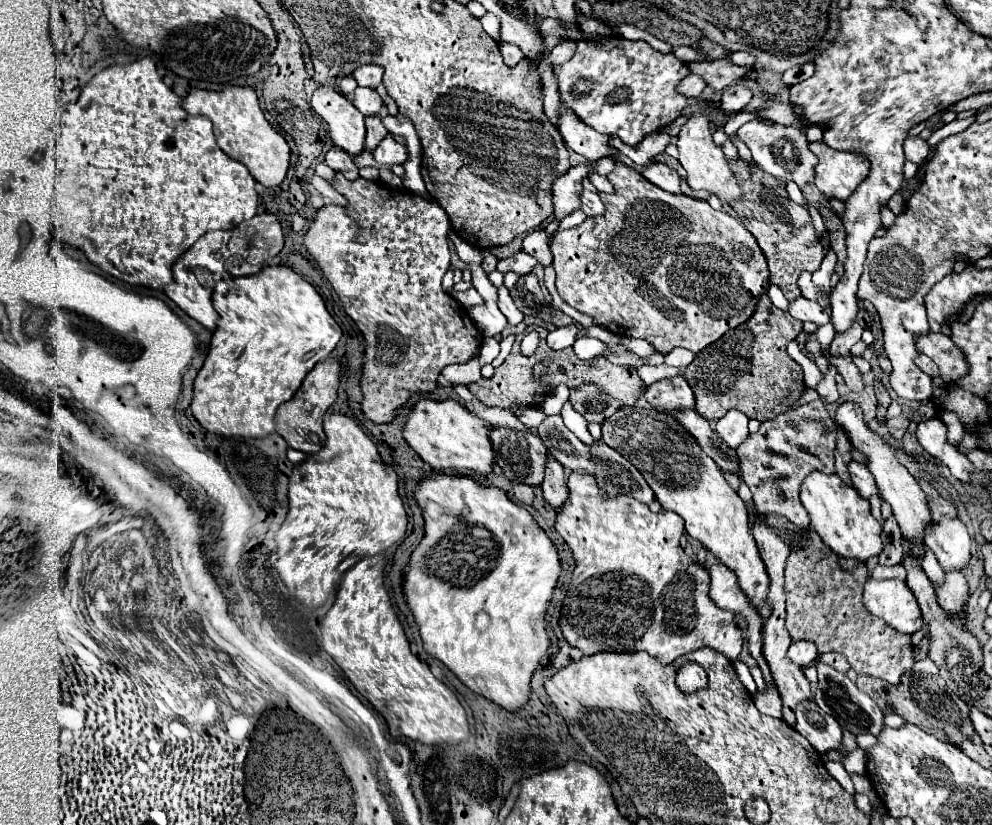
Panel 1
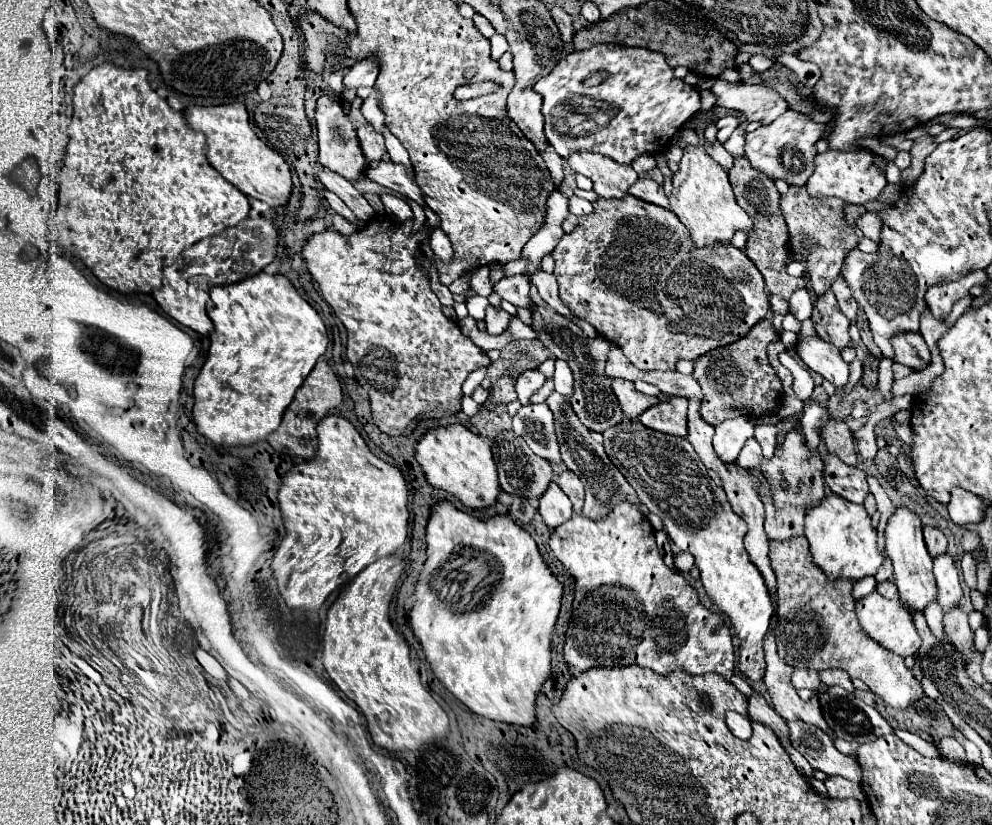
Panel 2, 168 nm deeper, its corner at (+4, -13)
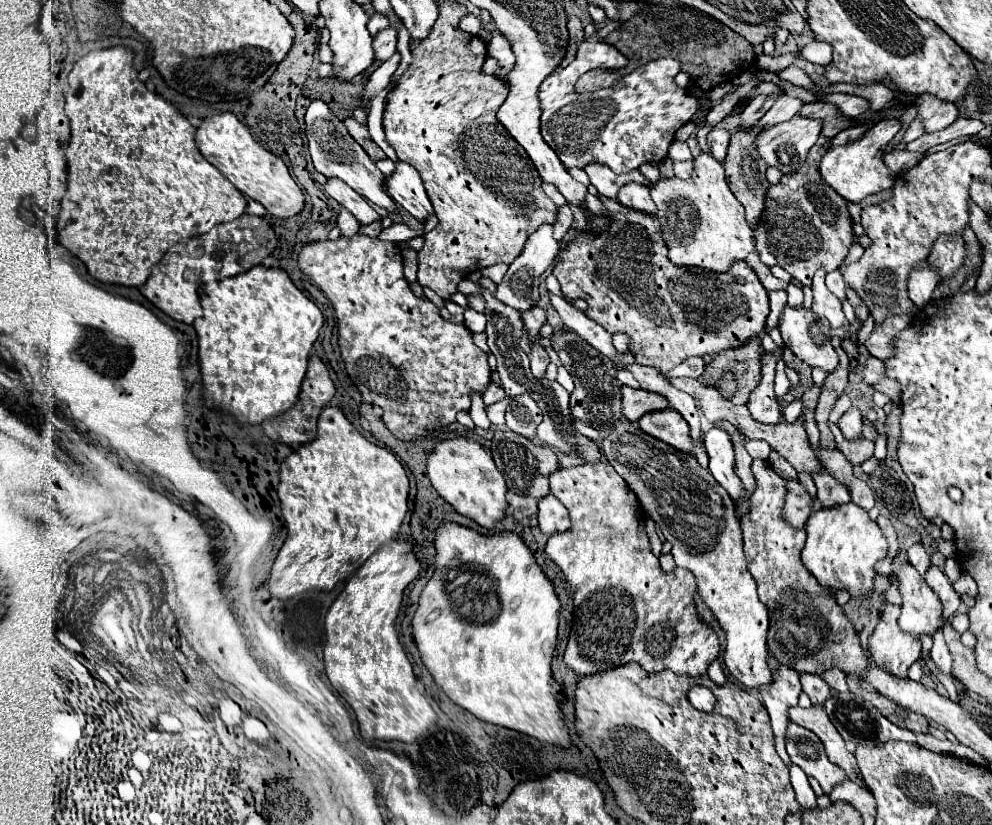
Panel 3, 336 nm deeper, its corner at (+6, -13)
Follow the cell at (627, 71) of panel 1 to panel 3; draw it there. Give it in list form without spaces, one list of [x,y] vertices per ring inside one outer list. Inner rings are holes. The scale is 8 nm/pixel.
[[[584,41],[578,47],[574,61],[568,67],[550,73],[538,89],[542,103],[542,137],[568,169],[582,169],[588,163],[604,163],[614,173],[628,173],[642,163],[658,163],[666,157],[674,133],[698,111],[698,99],[674,83],[676,73],[680,73],[680,63],[670,57],[634,69],[610,89],[586,95],[574,91],[574,83],[584,71],[618,67],[618,59],[620,53],[616,47],[602,41]]]

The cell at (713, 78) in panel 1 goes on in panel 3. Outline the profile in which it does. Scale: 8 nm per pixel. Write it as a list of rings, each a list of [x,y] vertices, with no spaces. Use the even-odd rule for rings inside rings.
[[[812,101],[812,103],[804,103],[800,109],[800,115],[804,117],[818,117],[822,121],[822,131],[826,137],[834,137],[836,133],[840,133],[842,129],[850,127],[850,119],[846,115],[842,115],[842,111],[826,101]]]

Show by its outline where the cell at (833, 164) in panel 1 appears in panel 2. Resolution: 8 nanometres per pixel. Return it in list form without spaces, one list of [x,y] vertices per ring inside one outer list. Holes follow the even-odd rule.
[[[828,149],[824,153],[818,153],[814,159],[814,173],[806,183],[806,189],[814,197],[840,197],[846,203],[862,205],[866,201],[876,199],[882,189],[886,187],[886,177],[880,167],[874,163],[872,151],[834,151]]]

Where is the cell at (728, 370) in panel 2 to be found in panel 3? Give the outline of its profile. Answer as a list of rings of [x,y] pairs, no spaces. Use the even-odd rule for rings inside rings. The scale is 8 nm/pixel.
[[[760,337],[748,339],[736,349],[726,349],[712,355],[700,375],[700,381],[720,381],[724,373],[732,373],[736,381],[736,393],[732,395],[734,405],[744,405],[748,395],[760,383],[760,357],[764,347]]]

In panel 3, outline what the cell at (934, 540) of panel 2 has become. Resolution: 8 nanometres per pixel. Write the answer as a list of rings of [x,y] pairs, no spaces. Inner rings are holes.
[[[916,543],[916,545],[912,545],[910,549],[908,549],[908,561],[918,569],[918,573],[920,575],[924,575],[926,573],[926,569],[930,567],[930,551],[928,551],[928,547],[924,547],[922,543]]]

